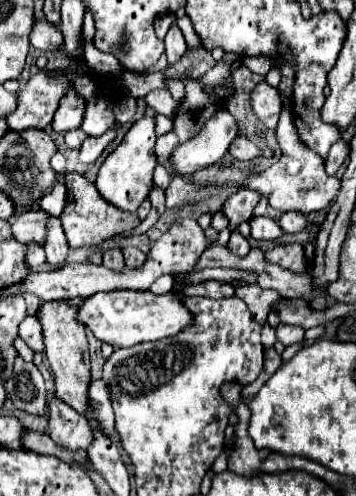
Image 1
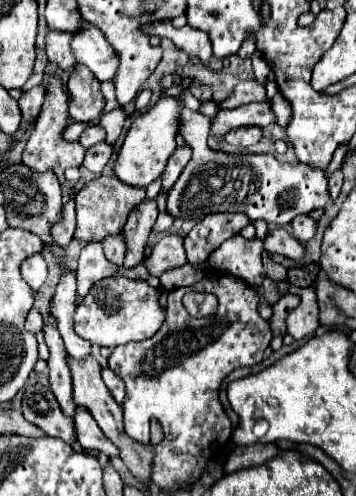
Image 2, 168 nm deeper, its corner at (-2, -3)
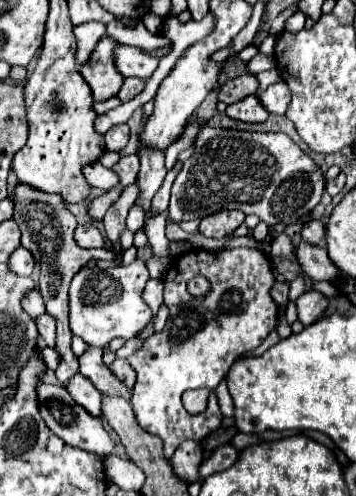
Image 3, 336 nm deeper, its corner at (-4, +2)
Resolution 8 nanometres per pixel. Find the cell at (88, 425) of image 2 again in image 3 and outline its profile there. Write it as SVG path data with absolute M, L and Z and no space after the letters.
M76 373L68 385L66 385L70 397L78 403L78 405L84 405L84 409L92 415L92 417L100 417L100 393L98 389L94 389L94 385L90 383L90 379L82 377L80 373Z

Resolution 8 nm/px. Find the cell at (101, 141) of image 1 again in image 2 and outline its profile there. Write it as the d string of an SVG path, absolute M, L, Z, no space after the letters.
M100 142L92 148L88 148L86 158L84 158L84 168L88 168L94 174L100 174L104 170L104 166L108 164L112 156L112 146L108 146L106 142Z

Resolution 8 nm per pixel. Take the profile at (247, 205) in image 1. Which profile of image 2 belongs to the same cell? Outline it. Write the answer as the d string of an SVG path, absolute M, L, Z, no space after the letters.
M212 214L202 218L184 238L190 264L204 264L208 256L228 238L236 236L248 218L244 214Z

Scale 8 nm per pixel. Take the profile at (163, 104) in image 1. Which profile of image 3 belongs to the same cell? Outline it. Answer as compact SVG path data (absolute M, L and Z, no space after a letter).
M202 125L194 141L194 155L184 163L182 171L178 173L172 185L168 219L180 223L190 219L202 219L210 213L224 211L224 209L240 209L246 215L258 215L260 221L268 223L270 227L276 223L290 225L296 223L298 217L308 215L320 203L324 187L326 187L326 179L320 167L306 153L302 153L302 149L288 135L230 131L230 129Z

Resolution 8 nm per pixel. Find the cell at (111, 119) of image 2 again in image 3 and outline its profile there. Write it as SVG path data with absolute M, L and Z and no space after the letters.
M126 123L116 125L114 129L110 129L110 131L104 135L104 139L106 139L106 149L108 149L108 151L120 151L122 147L126 147L128 137L130 137L128 125L126 125Z

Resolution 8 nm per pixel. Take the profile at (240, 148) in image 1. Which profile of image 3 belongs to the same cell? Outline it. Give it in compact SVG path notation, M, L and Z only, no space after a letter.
M254 95L244 97L242 101L230 105L226 109L226 115L230 119L244 121L244 123L264 123L268 119L268 111L258 103L258 99Z

